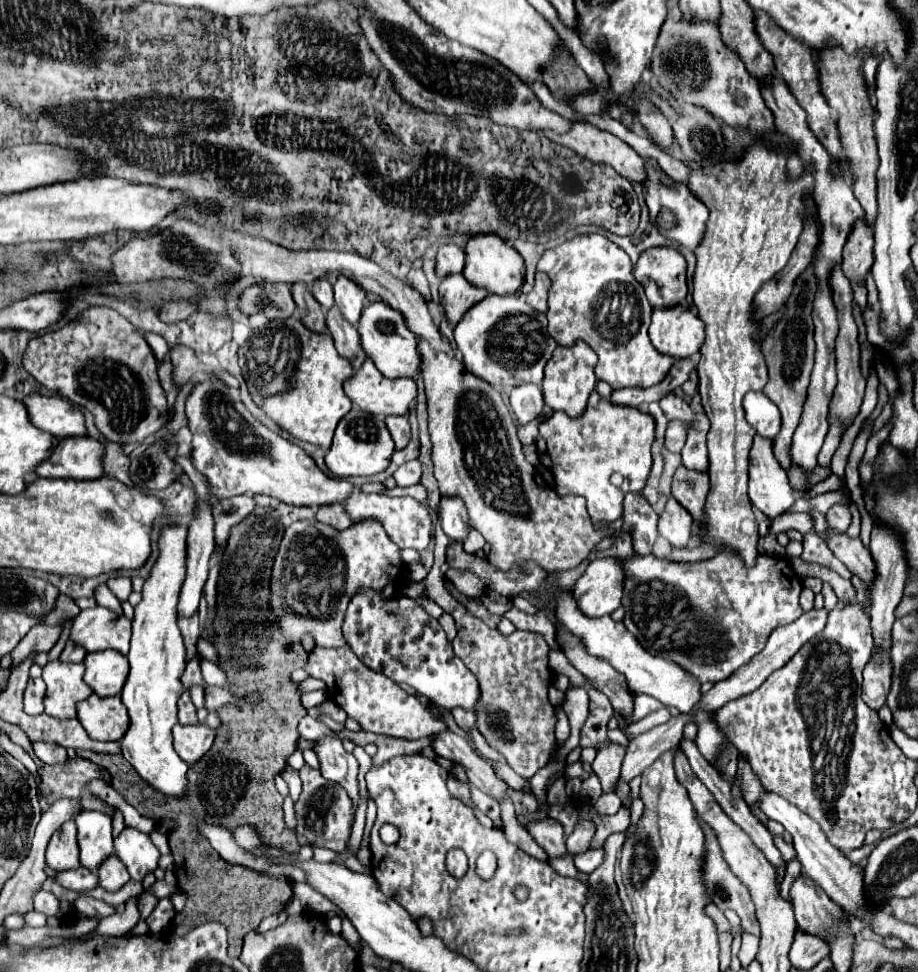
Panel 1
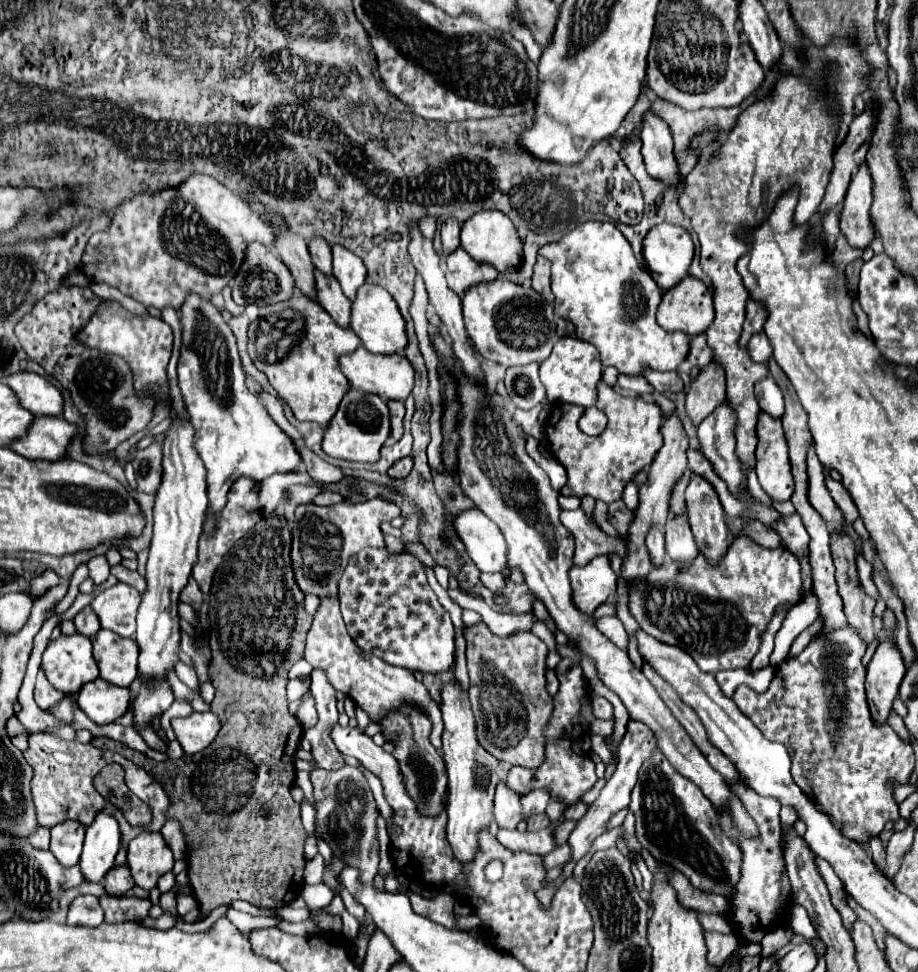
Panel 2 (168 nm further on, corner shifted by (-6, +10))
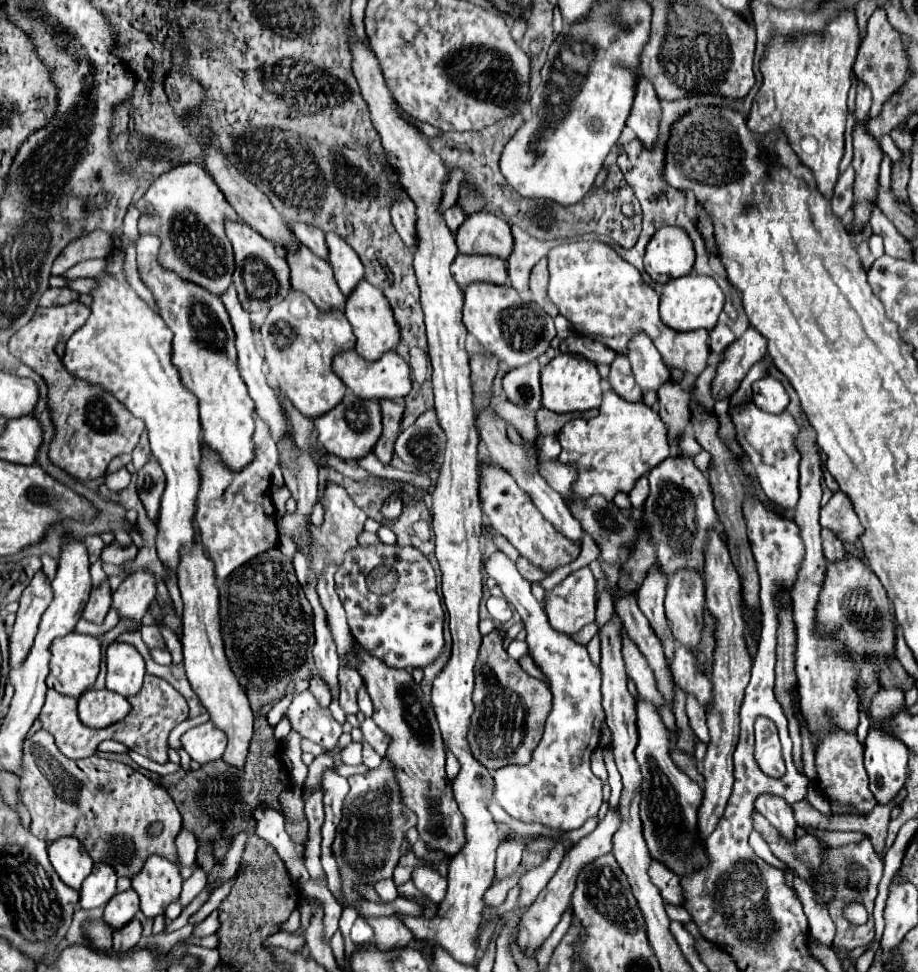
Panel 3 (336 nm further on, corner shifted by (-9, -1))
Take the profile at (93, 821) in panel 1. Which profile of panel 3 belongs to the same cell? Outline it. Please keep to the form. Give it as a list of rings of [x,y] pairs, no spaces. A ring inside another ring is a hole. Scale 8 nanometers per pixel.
[[[97,861],[97,869],[91,871],[91,875],[83,881],[83,887],[79,891],[81,901],[79,905],[83,909],[93,909],[105,905],[113,895],[115,895],[115,883],[117,883],[117,873],[107,861]]]

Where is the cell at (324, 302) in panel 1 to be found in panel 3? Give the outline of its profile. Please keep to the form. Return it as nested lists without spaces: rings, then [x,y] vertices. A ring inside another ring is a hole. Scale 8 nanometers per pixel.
[[[289,223],[289,227],[293,229],[293,233],[301,239],[301,243],[305,243],[305,247],[309,247],[313,251],[313,255],[327,259],[329,257],[329,249],[325,243],[325,233],[313,225],[307,223]]]

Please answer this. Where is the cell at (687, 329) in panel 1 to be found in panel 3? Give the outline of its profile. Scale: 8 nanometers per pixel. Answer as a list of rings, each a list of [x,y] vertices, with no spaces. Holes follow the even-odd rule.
[[[685,275],[681,279],[673,279],[661,289],[661,321],[675,331],[695,331],[707,329],[711,331],[717,325],[717,317],[723,311],[725,295],[719,289],[713,277],[705,275]]]

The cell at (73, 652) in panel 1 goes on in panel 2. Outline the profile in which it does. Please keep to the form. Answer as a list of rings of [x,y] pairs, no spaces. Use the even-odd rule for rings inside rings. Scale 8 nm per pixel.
[[[84,606],[78,614],[76,614],[76,618],[74,618],[74,624],[76,624],[76,628],[78,628],[78,632],[80,634],[84,634],[84,636],[94,636],[98,630],[100,630],[100,622],[98,622],[98,616],[94,614],[94,610],[90,608],[90,606]]]

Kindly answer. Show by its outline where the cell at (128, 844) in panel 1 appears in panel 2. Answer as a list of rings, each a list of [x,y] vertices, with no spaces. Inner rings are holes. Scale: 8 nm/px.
[[[142,832],[128,846],[128,868],[136,886],[152,890],[158,878],[172,870],[172,850],[160,832]]]

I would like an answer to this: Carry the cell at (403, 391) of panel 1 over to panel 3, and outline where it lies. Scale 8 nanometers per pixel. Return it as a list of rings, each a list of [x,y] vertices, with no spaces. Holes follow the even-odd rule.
[[[355,349],[343,351],[333,359],[333,371],[347,385],[347,389],[361,399],[377,399],[377,401],[391,399],[391,401],[395,401],[395,399],[405,399],[405,395],[409,395],[409,391],[411,391],[411,369],[409,369],[407,361],[395,351],[385,353],[375,363],[367,363],[361,355],[357,355]]]

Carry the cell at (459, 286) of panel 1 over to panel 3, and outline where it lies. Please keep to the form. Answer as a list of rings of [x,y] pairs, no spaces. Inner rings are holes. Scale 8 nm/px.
[[[459,253],[451,265],[451,273],[461,289],[465,289],[469,283],[475,283],[475,281],[487,281],[495,285],[503,285],[507,281],[505,263],[489,255]]]

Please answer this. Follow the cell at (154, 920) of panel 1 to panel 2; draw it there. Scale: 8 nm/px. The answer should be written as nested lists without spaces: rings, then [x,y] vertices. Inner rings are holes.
[[[194,895],[187,896],[177,896],[176,897],[176,909],[177,912],[183,917],[189,911],[196,909],[198,907],[198,901]]]

